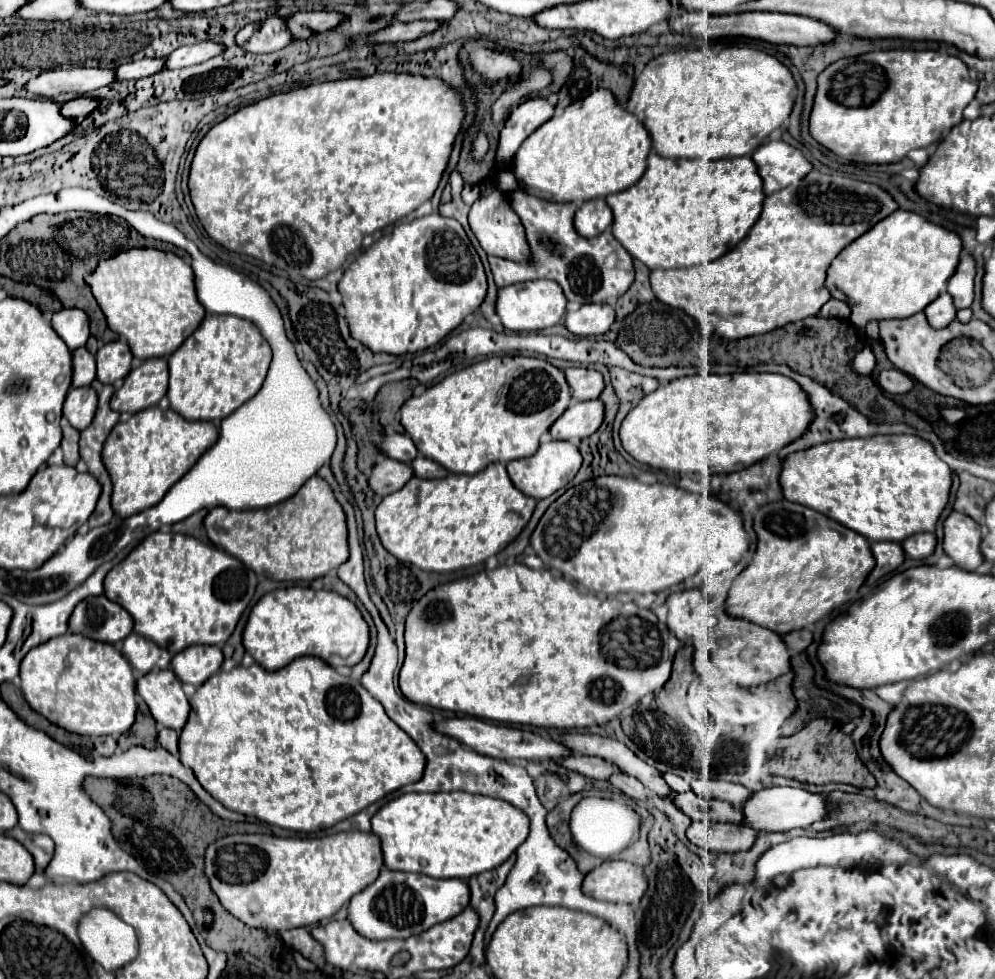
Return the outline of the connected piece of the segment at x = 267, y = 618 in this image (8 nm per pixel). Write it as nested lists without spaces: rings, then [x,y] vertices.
[[[291,585],[263,595],[249,613],[243,645],[251,657],[269,671],[281,669],[297,657],[313,655],[333,667],[357,665],[369,649],[369,625],[353,601],[335,591],[315,591]]]

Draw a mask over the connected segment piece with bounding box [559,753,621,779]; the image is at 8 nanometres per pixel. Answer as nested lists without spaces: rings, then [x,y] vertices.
[[[571,755],[563,761],[559,761],[563,767],[571,769],[571,771],[577,771],[585,777],[591,777],[591,779],[609,779],[611,775],[617,775],[621,773],[613,763],[601,759],[601,757],[591,757],[591,755]]]

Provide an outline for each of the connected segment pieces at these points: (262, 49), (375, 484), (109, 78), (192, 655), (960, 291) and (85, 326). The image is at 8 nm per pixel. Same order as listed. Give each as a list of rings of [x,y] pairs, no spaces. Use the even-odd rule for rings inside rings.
[[[267,17],[265,21],[243,27],[237,33],[237,43],[251,53],[273,53],[287,47],[295,37],[283,17]]]
[[[385,457],[385,459],[379,459],[377,465],[373,467],[369,485],[377,495],[387,497],[389,493],[395,493],[401,487],[405,487],[407,479],[411,479],[411,477],[415,477],[411,465],[391,459],[391,457]]]
[[[99,67],[53,69],[53,71],[45,71],[39,77],[31,79],[27,83],[27,91],[31,91],[33,95],[45,97],[45,99],[55,99],[61,93],[87,95],[115,81],[117,81],[115,69],[99,69]]]
[[[191,645],[179,651],[171,661],[171,669],[181,679],[181,683],[191,683],[195,687],[205,683],[213,673],[217,673],[221,665],[223,651],[215,645]]]
[[[963,251],[957,271],[949,279],[949,285],[947,285],[947,293],[953,297],[957,309],[971,307],[975,299],[975,275],[977,275],[977,263],[973,255]]]
[[[61,309],[51,319],[53,329],[65,341],[65,345],[73,351],[83,347],[89,339],[89,317],[81,309]]]

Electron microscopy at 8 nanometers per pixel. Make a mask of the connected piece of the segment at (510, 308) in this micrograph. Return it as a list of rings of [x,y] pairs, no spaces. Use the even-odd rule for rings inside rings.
[[[535,279],[529,283],[517,283],[505,289],[499,289],[497,297],[497,315],[501,317],[501,323],[509,331],[541,331],[547,327],[553,327],[561,323],[567,311],[567,297],[559,283],[547,281],[547,279]]]

